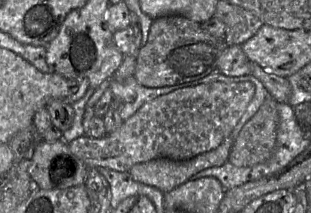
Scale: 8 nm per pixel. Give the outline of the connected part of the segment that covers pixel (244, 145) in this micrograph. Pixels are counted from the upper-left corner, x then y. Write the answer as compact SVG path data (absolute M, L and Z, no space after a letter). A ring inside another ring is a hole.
M269 96L239 132L228 161L237 167L268 161L276 146L278 124L277 102Z

